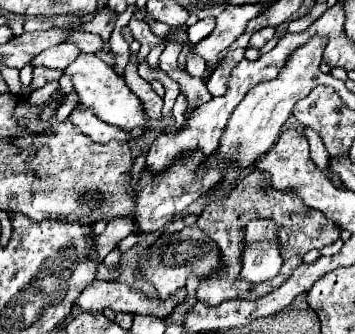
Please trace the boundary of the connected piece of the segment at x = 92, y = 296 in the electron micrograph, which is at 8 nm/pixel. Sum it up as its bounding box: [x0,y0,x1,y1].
[74,282,186,316]

